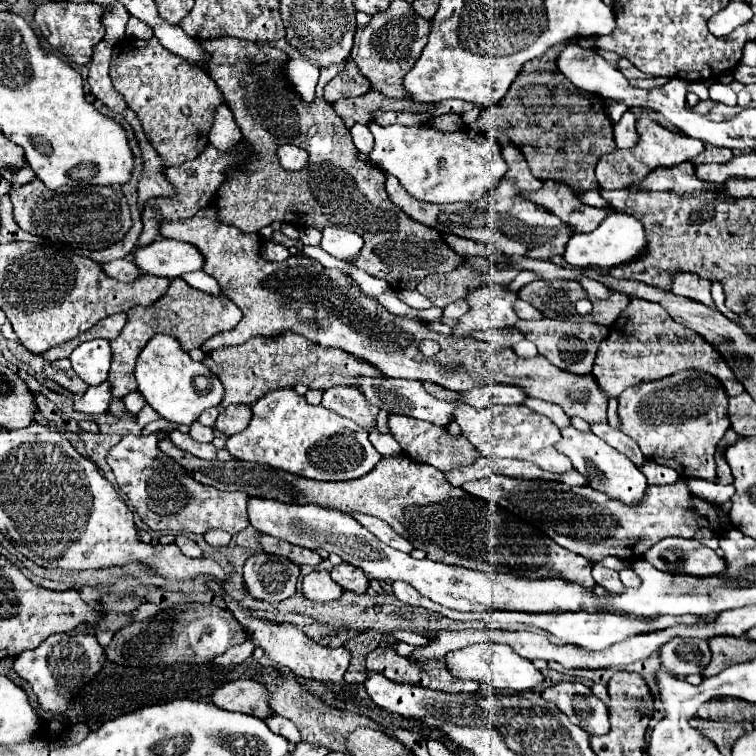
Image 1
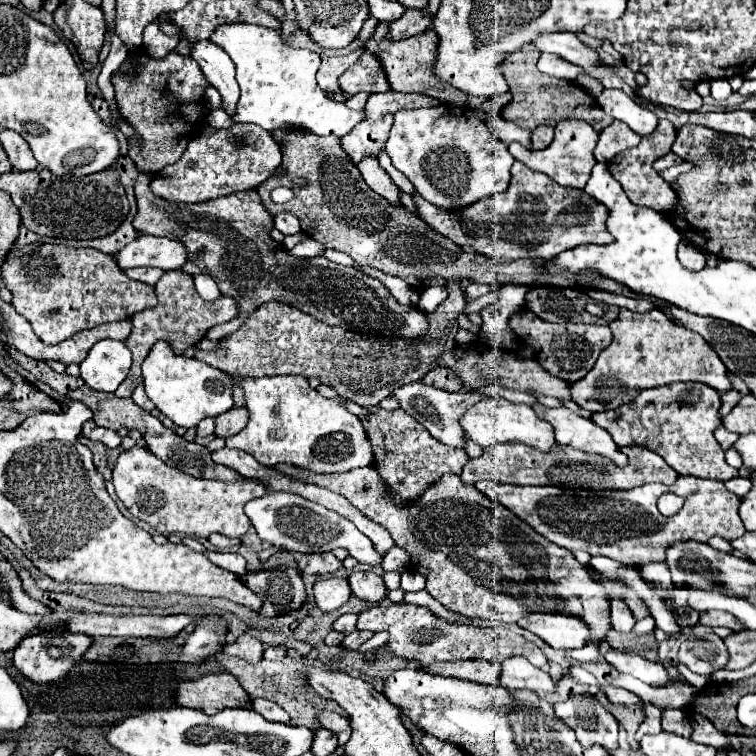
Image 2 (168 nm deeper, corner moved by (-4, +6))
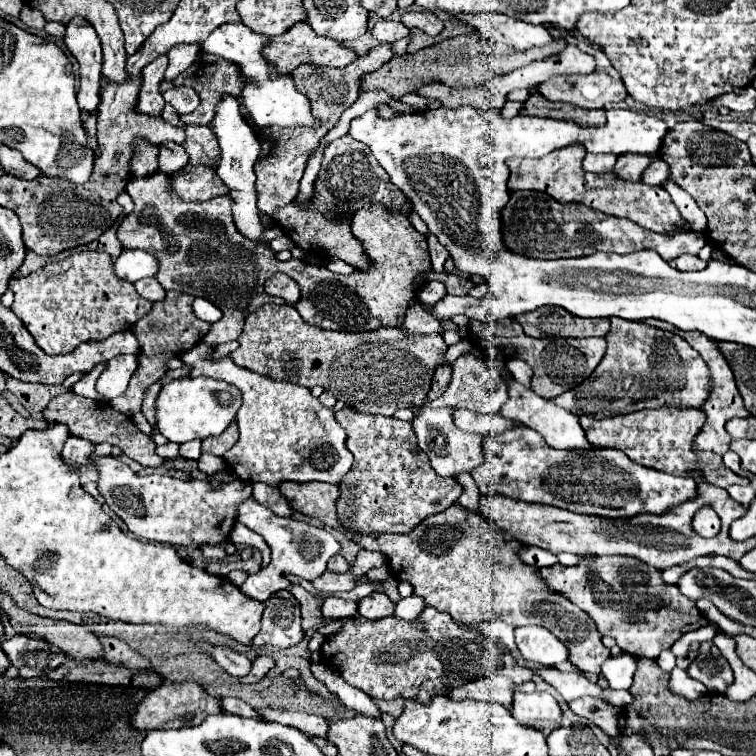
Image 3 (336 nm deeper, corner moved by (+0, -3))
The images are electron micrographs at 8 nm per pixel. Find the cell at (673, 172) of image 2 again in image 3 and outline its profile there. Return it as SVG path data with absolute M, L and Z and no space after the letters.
M667 181L664 188L670 194L673 203L678 208L681 216L689 225L690 230L703 232L706 230L707 218L698 207L695 200L673 181Z

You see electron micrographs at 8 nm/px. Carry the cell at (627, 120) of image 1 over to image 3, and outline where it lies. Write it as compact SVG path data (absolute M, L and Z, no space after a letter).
M587 153L587 157L583 159L583 169L593 173L605 173L613 171L615 161L617 161L615 153Z

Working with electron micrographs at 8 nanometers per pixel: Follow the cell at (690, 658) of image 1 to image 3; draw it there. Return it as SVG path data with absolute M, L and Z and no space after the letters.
M711 653L699 655L689 665L687 673L693 679L701 681L713 693L725 693L725 689L733 683L733 669L723 655L719 655L719 657L711 655Z

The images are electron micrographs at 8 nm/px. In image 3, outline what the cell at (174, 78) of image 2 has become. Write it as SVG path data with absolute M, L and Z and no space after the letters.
M137 137L135 143L133 143L133 155L131 155L131 161L129 161L129 171L131 171L131 177L133 179L139 179L139 177L147 177L147 175L153 175L157 173L157 165L159 165L159 147L145 141L143 137Z

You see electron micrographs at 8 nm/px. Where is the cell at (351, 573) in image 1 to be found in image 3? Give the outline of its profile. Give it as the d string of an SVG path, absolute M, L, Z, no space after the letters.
M375 591L375 593L371 593L359 601L357 611L365 619L383 619L383 617L393 615L393 607L395 605L387 595Z

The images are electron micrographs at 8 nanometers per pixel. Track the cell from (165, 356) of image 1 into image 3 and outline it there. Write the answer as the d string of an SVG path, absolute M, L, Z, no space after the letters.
M183 377L165 383L157 395L157 425L155 429L173 443L187 443L191 439L205 439L223 433L235 419L241 407L241 393L237 387L207 379L207 377Z

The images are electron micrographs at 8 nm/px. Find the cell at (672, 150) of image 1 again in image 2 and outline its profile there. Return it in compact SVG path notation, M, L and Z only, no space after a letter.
M659 120L657 130L653 134L649 134L649 136L643 136L639 146L635 146L635 148L631 148L627 152L619 152L619 156L615 156L609 162L609 172L623 186L627 198L633 204L655 208L657 212L663 212L663 214L673 212L673 208L677 204L677 194L660 174L651 168L653 160L658 159L659 156L665 156L671 150L673 140L675 140L675 128L671 126L671 122L669 120Z

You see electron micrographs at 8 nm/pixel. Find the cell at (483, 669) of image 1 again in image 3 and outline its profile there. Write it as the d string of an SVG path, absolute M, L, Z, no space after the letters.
M515 691L511 715L515 717L515 721L523 725L535 725L539 719L547 719L555 723L561 721L561 709L555 697L541 691L533 691L533 693Z

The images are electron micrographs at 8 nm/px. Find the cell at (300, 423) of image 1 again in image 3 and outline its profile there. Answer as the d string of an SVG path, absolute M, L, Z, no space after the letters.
M201 341L183 353L181 359L185 365L193 367L191 377L205 375L227 381L243 395L241 409L235 417L239 425L239 441L223 455L229 469L243 481L263 481L275 487L281 481L341 483L341 479L353 467L353 455L345 445L347 435L335 421L333 411L321 405L321 401L313 397L307 387L299 387L287 381L273 381L249 369L235 367L229 357L217 363L209 363L205 355L211 351L213 349Z

